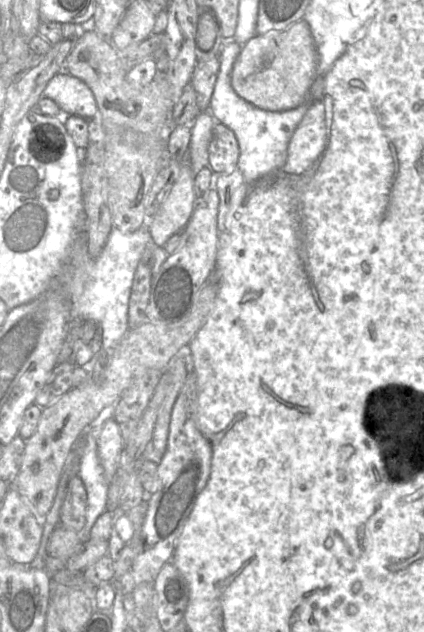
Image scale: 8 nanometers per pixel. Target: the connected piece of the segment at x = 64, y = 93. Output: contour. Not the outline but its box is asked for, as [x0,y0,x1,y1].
[43,71,98,120]

